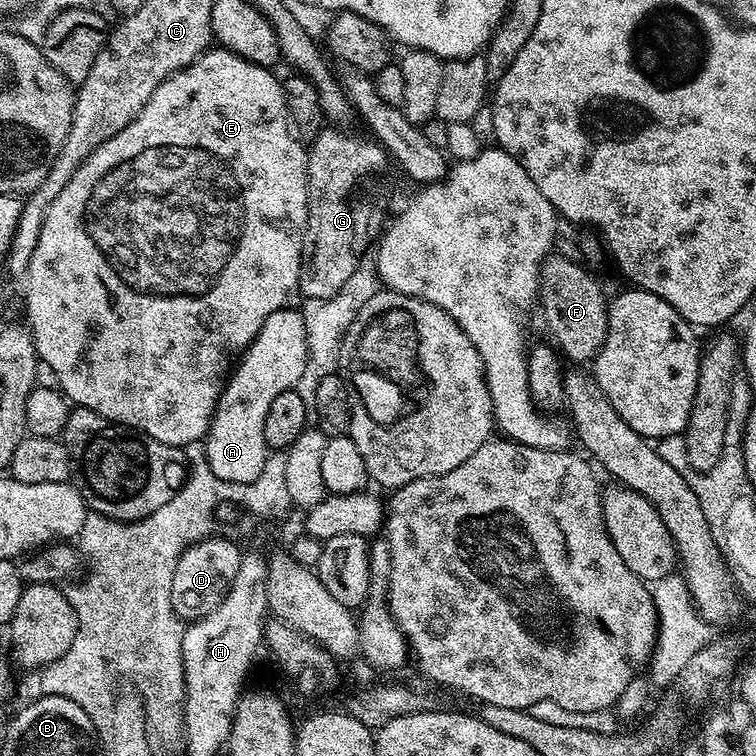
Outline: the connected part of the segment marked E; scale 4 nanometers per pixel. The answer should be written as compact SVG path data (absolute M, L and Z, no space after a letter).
M219 46L209 48L190 67L182 69L181 72L172 73L167 80L160 83L158 88L154 90L154 94L150 94L144 109L126 127L118 130L118 134L114 134L114 138L102 142L98 146L98 150L94 150L87 156L82 162L82 166L78 166L74 178L70 178L70 182L66 182L66 186L62 186L62 192L54 198L51 206L46 210L46 216L42 222L42 232L38 234L38 242L34 246L34 256L30 258L30 266L26 273L26 281L28 280L28 289L24 292L24 312L28 315L26 327L32 334L39 362L46 363L54 370L60 391L68 397L73 405L94 410L102 418L113 420L115 424L122 424L126 428L133 428L147 439L169 444L170 447L177 450L183 449L190 442L204 440L207 437L208 427L220 397L220 389L224 387L234 361L245 348L250 346L250 342L254 342L258 330L262 330L262 322L266 322L266 318L270 318L270 314L283 308L293 307L300 296L302 246L304 245L304 230L308 222L308 154L305 145L292 127L291 119L286 110L284 85L278 76L276 80L276 74L275 71L244 60L238 54L227 52L225 48Z

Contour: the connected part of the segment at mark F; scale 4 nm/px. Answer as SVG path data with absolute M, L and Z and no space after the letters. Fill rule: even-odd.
M552 254L540 265L538 304L544 307L544 320L552 331L555 347L569 361L595 361L608 333L608 305L600 284L572 260ZM556 339L556 340L555 340ZM568 356L569 357L568 357Z

